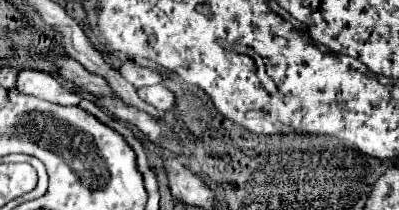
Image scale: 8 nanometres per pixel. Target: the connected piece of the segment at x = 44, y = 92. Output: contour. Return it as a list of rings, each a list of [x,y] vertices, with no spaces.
[[[25,69],[17,75],[17,87],[21,93],[33,95],[37,99],[53,101],[59,105],[77,105],[81,97],[69,89],[65,89],[53,75],[37,71],[37,69]]]

